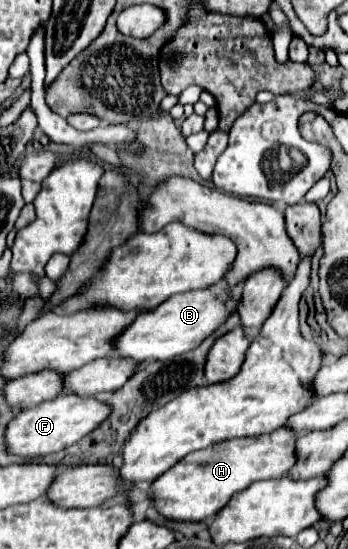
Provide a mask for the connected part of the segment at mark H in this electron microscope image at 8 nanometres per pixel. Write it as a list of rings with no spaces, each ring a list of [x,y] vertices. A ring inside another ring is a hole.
[[[283,426],[271,434],[225,440],[211,448],[191,452],[151,484],[149,498],[155,504],[155,510],[167,520],[207,522],[223,504],[227,504],[231,494],[245,490],[257,480],[281,478],[287,474],[291,464],[295,464],[295,438],[297,434]]]

